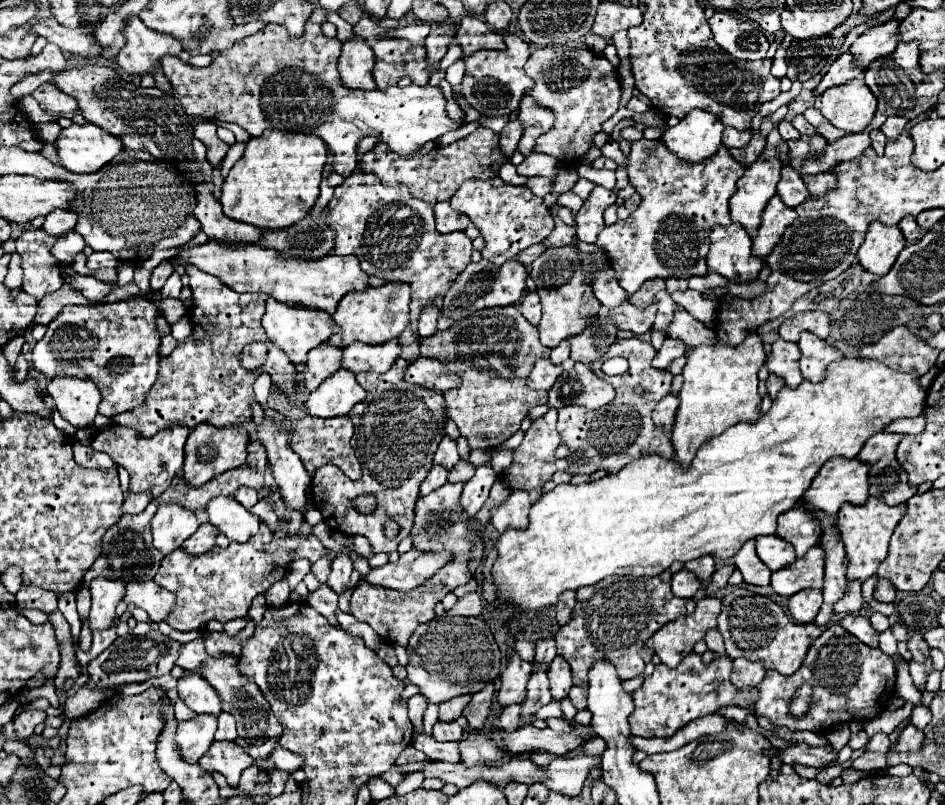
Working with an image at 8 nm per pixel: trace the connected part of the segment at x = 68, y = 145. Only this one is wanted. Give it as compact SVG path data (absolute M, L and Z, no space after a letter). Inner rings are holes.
M89 122L65 128L55 146L63 166L75 174L97 172L123 150L123 142L117 136Z

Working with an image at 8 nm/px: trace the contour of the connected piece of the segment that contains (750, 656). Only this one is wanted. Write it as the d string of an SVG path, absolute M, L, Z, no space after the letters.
M733 588L731 594L723 598L723 612L719 614L719 626L727 648L727 656L731 660L743 656L751 662L763 662L767 670L777 670L783 676L791 676L799 670L805 660L807 648L813 644L817 636L821 636L821 628L815 624L799 624L785 610L771 602L765 596L743 594L739 588Z

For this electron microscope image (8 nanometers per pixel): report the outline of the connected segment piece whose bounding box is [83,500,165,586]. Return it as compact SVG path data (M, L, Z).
M153 500L141 514L135 514L135 516L125 514L119 518L119 522L115 526L111 526L107 530L107 534L103 536L103 552L85 574L85 580L83 580L85 586L89 586L91 580L95 580L99 576L107 576L107 578L121 580L121 582L153 580L155 572L159 570L159 564L165 558L151 542L151 524L149 522L151 522L155 510L157 510L157 502Z

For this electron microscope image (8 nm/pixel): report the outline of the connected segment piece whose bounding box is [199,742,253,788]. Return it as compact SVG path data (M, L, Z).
M213 742L199 766L207 772L219 772L227 778L229 786L237 788L241 772L253 764L253 758L233 742Z

